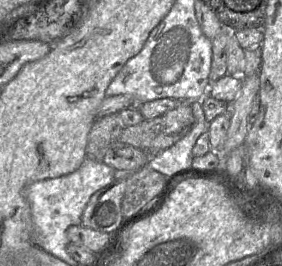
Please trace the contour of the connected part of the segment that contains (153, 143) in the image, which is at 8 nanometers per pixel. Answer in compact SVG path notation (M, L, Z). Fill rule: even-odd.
M181 101L175 109L159 117L143 120L138 125L126 126L119 141L147 151L148 154L156 154L183 138L193 123L191 102Z

